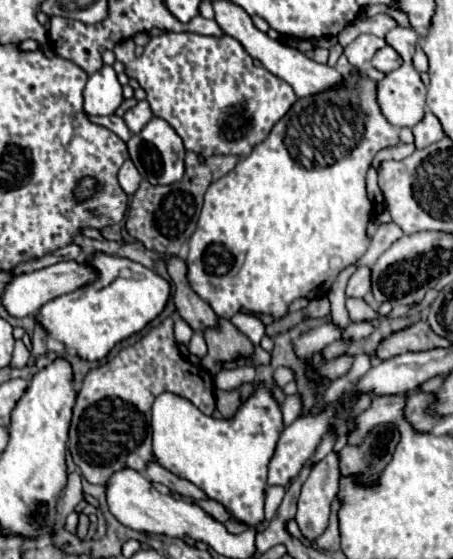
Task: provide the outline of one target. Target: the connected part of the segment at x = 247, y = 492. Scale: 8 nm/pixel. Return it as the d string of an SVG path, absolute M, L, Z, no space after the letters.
M263 386L241 404L231 420L215 420L199 412L189 400L163 392L153 404L153 454L173 474L199 486L209 498L219 500L233 518L255 528L263 520L267 464L283 432L281 410Z

